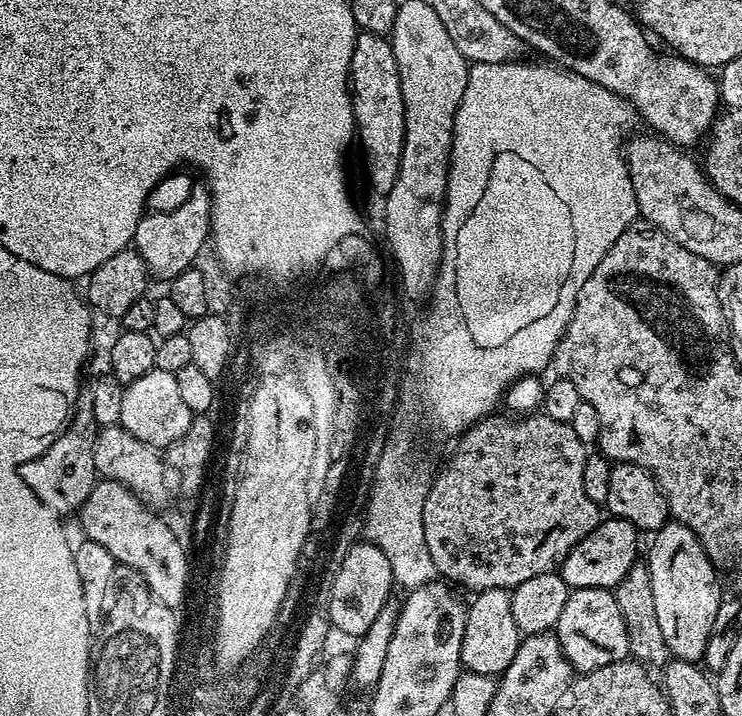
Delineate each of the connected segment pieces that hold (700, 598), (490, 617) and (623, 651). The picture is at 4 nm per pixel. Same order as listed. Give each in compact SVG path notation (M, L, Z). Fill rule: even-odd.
M669 520L653 533L651 540L646 563L652 578L654 607L658 623L662 625L662 638L666 638L666 646L673 657L703 661L722 599L720 584L716 581L718 569L694 532L680 521Z
M495 588L485 592L477 592L467 605L466 630L462 634L461 665L474 674L486 674L493 678L504 675L506 666L514 662L514 654L518 654L522 634L514 622L514 614L510 614L512 593L506 588Z
M606 588L571 589L554 631L577 673L593 672L602 666L610 666L610 662L629 659L626 622L618 608L615 591Z

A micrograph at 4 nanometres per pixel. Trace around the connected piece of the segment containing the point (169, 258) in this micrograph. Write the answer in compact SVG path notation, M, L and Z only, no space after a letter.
M193 187L192 196L178 210L169 212L148 212L141 216L136 224L136 233L132 235L135 252L153 277L171 282L175 276L197 263L200 251L206 248L212 231L212 198L207 187Z

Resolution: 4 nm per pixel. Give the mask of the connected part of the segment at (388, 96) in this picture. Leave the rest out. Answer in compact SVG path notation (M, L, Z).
M369 32L357 35L350 69L350 91L352 116L356 120L354 132L358 137L358 148L360 144L364 151L364 168L368 171L368 180L374 191L386 194L398 178L404 145L404 103L394 50L385 37Z

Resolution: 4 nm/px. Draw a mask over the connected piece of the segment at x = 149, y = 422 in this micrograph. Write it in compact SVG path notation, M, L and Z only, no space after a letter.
M153 368L151 372L142 374L142 378L127 384L123 391L118 423L120 427L130 430L134 438L157 450L167 450L171 444L178 442L178 438L182 438L182 434L186 434L186 430L190 430L194 415L184 399L181 399L175 372Z

